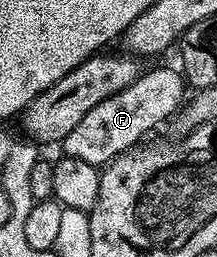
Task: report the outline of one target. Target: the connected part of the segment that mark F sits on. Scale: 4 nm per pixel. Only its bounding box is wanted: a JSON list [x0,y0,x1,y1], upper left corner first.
[62,69,182,167]

